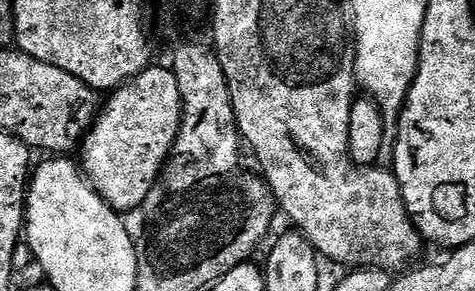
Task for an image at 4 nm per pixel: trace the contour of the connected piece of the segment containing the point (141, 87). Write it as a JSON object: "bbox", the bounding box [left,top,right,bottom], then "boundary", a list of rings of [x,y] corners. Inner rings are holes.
{"bbox":[81,66,183,214],"boundary":[[[152,66],[114,89],[106,100],[107,105],[98,109],[94,124],[83,137],[81,171],[109,207],[128,214],[146,202],[147,176],[160,179],[179,133],[183,99],[174,71],[167,66]]]}

